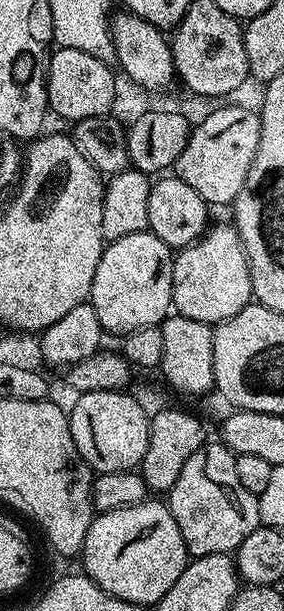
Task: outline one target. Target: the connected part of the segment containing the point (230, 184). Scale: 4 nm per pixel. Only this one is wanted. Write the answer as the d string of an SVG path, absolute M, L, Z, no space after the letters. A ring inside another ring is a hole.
M223 103L220 109L215 109L207 118L204 119L200 125L196 124L192 128L189 139L185 143L185 151L181 151L181 155L176 159L173 166L174 176L180 177L185 183L189 183L189 187L193 187L193 191L197 191L197 195L201 195L201 199L207 202L208 206L215 207L215 205L227 205L230 206L234 202L235 196L241 191L241 187L245 183L245 179L249 175L249 167L253 163L253 159L257 155L257 147L259 146L259 140L261 139L261 123L259 122L258 112L253 108L246 109L243 105L227 105L231 103Z

